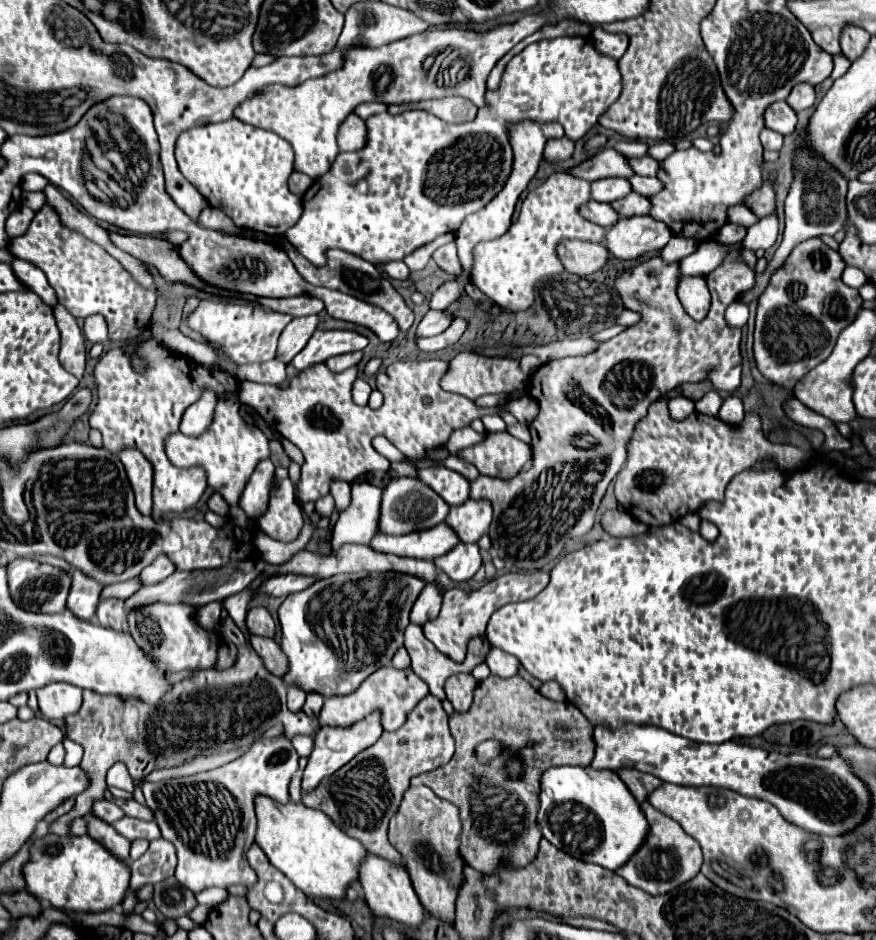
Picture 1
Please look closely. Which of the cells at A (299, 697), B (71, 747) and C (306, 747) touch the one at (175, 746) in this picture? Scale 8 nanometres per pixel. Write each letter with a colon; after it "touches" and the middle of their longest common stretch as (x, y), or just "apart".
A: touches (286, 703)
B: touches (79, 745)
C: touches (303, 734)

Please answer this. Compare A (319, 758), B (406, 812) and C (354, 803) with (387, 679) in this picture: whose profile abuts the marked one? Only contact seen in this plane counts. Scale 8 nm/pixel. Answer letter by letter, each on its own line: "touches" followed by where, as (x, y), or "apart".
A: touches (356, 721)
B: apart
C: touches (408, 715)

